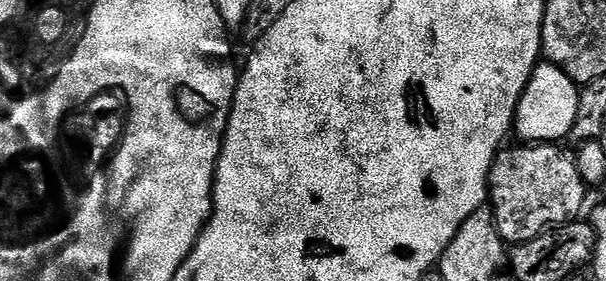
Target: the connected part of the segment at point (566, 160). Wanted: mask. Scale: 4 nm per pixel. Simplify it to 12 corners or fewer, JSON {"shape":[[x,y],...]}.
{"shape":[[549,142],[494,157],[488,202],[507,244],[575,221],[588,193]]}

